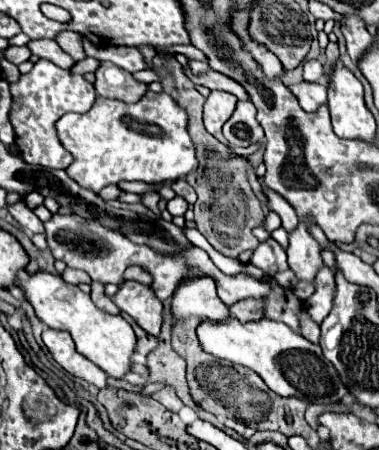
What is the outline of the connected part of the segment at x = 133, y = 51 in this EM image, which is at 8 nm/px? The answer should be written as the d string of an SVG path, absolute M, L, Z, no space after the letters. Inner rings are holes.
M86 37L82 39L84 51L88 57L94 57L98 61L112 61L114 65L122 67L128 73L136 73L142 69L152 69L140 55L136 47L122 47L122 45L94 45Z

